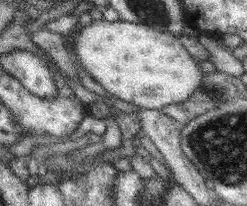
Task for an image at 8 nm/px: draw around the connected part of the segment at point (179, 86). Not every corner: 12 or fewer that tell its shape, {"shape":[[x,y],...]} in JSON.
{"shape":[[92,20],[71,41],[110,95],[184,103],[202,70],[178,36]]}

